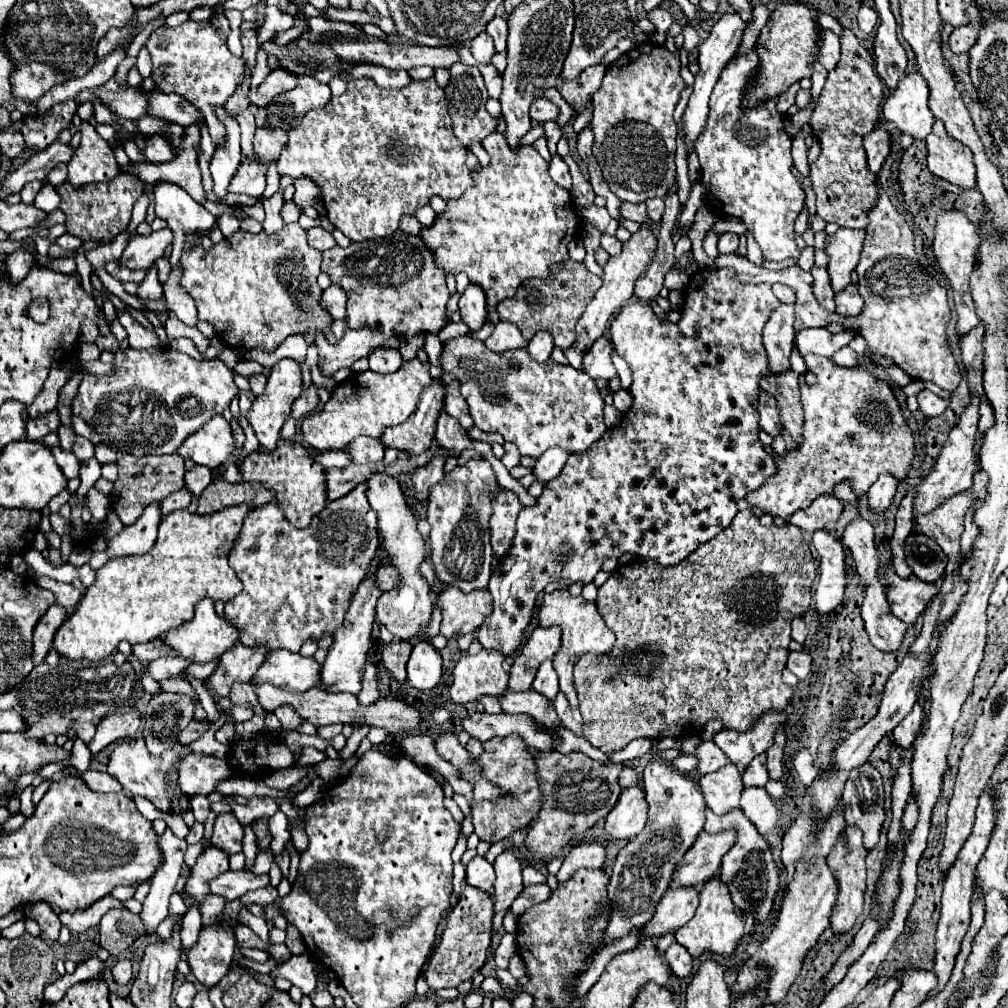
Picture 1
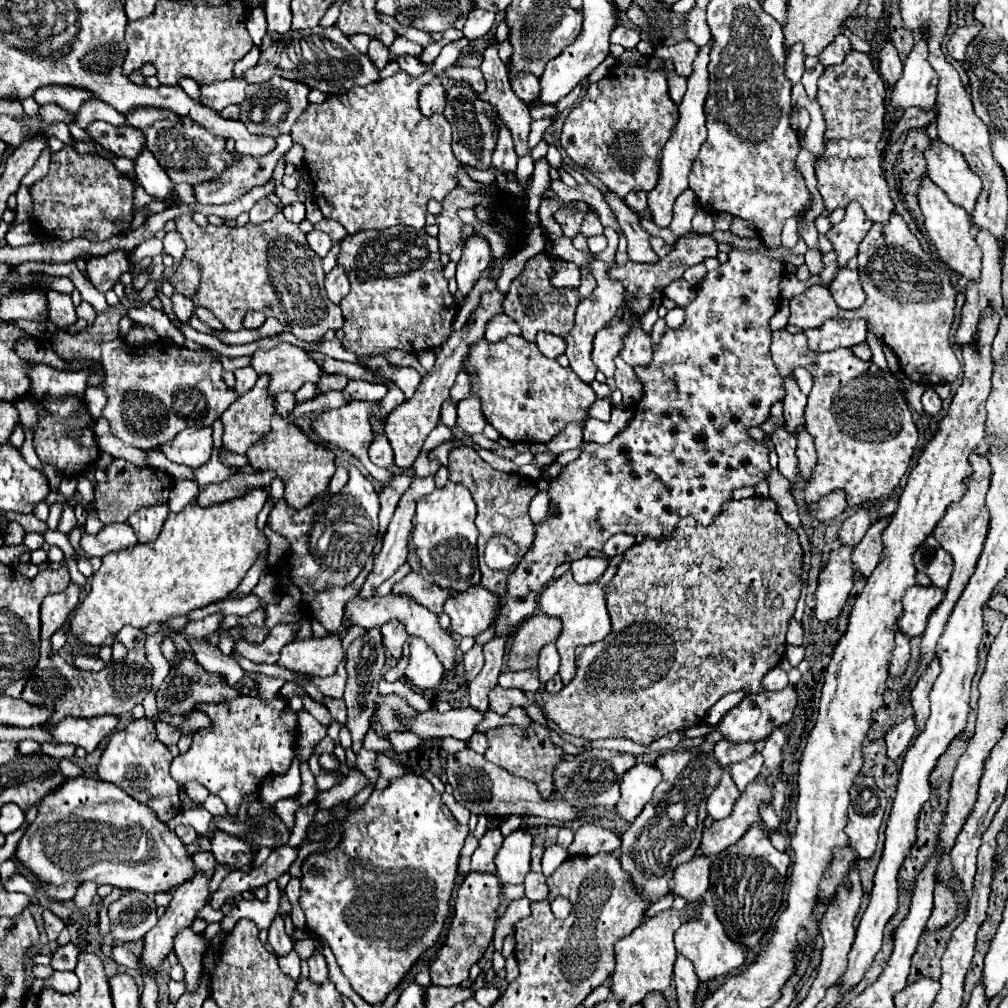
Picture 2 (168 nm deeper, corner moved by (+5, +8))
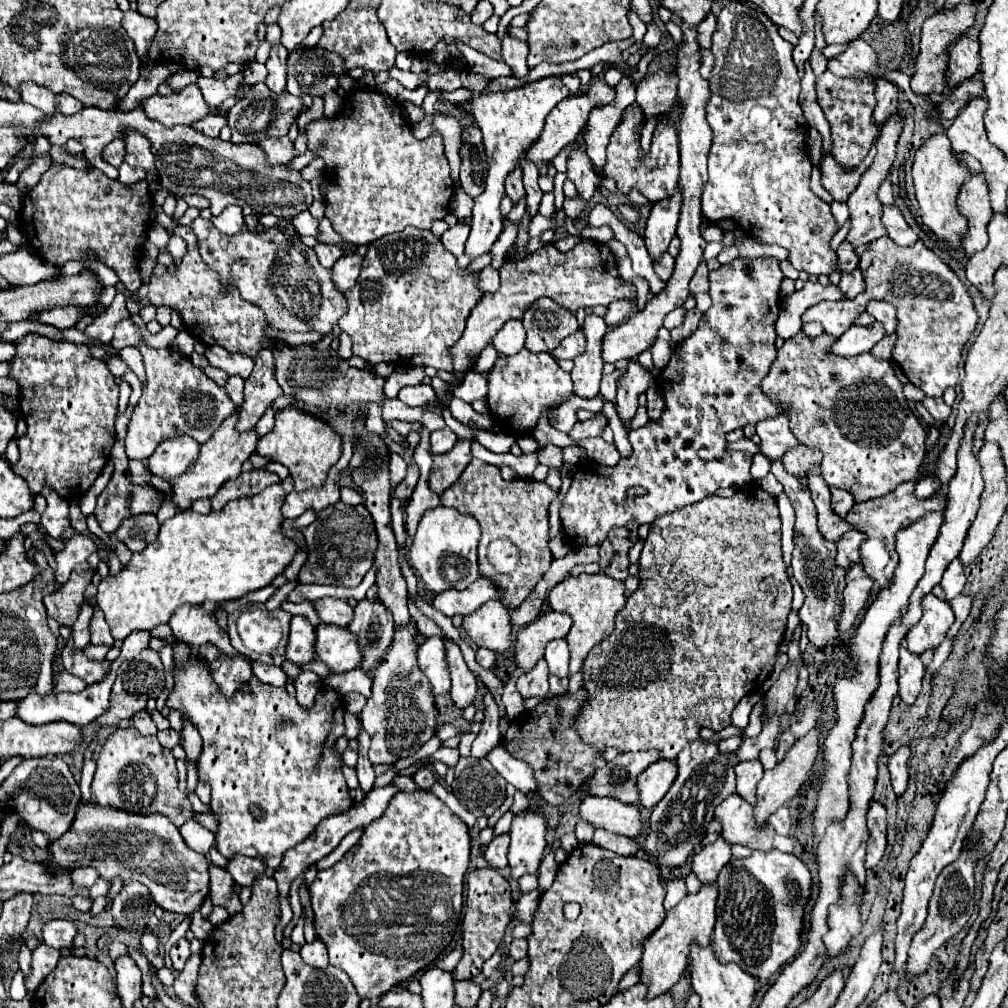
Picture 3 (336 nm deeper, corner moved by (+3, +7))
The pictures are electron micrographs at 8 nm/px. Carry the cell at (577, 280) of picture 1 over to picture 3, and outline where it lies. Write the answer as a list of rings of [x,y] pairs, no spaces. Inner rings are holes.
[[[537,298],[523,314],[523,328],[527,330],[527,350],[551,352],[563,338],[579,330],[579,322],[571,310],[563,310],[555,300]]]

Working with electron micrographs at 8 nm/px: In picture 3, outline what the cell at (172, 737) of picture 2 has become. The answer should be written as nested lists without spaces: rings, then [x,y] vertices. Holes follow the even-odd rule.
[[[167,728],[167,730],[157,732],[157,738],[159,738],[159,742],[161,742],[165,748],[175,748],[175,746],[179,744],[179,734],[177,734],[173,728]]]

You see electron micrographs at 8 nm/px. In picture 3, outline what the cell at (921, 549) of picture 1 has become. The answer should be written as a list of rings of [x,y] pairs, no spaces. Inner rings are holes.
[[[955,558],[955,562],[951,562],[951,566],[947,566],[947,570],[943,572],[943,580],[941,580],[941,588],[945,590],[947,600],[955,598],[957,594],[961,594],[965,586],[965,574],[963,574],[963,564]]]

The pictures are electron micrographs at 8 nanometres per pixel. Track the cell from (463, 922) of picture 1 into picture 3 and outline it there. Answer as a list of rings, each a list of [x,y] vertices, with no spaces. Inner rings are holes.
[[[477,868],[467,878],[467,898],[463,904],[463,956],[453,970],[455,980],[471,980],[481,972],[487,958],[493,956],[511,922],[511,888],[495,868]]]

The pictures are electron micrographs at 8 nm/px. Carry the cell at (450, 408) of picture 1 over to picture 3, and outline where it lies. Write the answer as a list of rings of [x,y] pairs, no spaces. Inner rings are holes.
[[[469,370],[463,382],[453,390],[453,396],[463,398],[469,404],[477,398],[485,398],[485,394],[487,394],[487,374],[477,374],[473,370]]]

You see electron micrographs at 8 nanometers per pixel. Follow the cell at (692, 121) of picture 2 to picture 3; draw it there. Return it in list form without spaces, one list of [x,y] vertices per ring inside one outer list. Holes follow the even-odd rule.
[[[681,186],[675,188],[675,194],[671,194],[671,198],[663,198],[663,202],[653,204],[645,226],[645,244],[653,260],[657,260],[663,252],[667,252],[667,246],[675,236],[675,228],[679,222],[679,208],[681,208]]]

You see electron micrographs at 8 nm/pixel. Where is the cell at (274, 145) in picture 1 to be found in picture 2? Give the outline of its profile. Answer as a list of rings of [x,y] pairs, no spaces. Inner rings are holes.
[[[281,135],[277,137],[275,153],[257,159],[239,155],[237,165],[231,165],[219,181],[195,185],[193,187],[195,199],[203,205],[221,205],[239,199],[241,195],[249,193],[253,187],[265,185],[273,175],[277,159],[289,149],[291,149],[291,135]]]

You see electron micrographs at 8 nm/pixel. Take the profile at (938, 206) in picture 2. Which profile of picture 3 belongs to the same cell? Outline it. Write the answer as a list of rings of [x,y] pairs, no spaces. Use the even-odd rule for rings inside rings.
[[[945,134],[931,136],[915,154],[913,182],[915,182],[915,196],[921,206],[921,220],[927,226],[927,230],[931,230],[943,242],[947,242],[949,248],[955,252],[963,250],[963,238],[969,230],[967,220],[957,212],[955,206],[955,194],[959,192],[959,186],[967,180],[967,174],[969,174],[967,168],[955,162],[955,154]]]

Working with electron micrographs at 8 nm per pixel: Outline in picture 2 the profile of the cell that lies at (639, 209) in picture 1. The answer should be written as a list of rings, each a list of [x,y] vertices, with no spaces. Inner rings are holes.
[[[687,189],[677,201],[675,201],[675,209],[673,209],[673,221],[669,225],[669,229],[675,235],[685,235],[691,229],[691,219],[697,211],[697,199],[695,193],[691,189]]]

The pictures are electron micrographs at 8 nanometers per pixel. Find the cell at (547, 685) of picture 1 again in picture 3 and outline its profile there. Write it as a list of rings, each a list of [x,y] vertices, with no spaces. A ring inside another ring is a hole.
[[[563,638],[559,640],[551,640],[545,648],[545,660],[549,664],[549,674],[555,674],[559,678],[569,676],[569,648],[567,642]]]

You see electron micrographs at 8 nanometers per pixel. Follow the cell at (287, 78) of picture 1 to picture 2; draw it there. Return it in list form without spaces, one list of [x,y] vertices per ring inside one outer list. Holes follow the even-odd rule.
[[[229,79],[211,85],[201,85],[199,103],[213,111],[223,111],[227,105],[239,105],[243,101],[245,87],[247,83],[243,79]]]

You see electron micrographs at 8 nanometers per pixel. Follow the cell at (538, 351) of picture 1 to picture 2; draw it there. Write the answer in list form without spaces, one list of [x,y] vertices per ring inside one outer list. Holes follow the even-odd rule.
[[[539,333],[535,343],[537,343],[539,351],[549,359],[557,359],[559,355],[565,353],[565,347],[567,347],[563,337],[555,337],[555,335],[547,335],[547,333]]]

